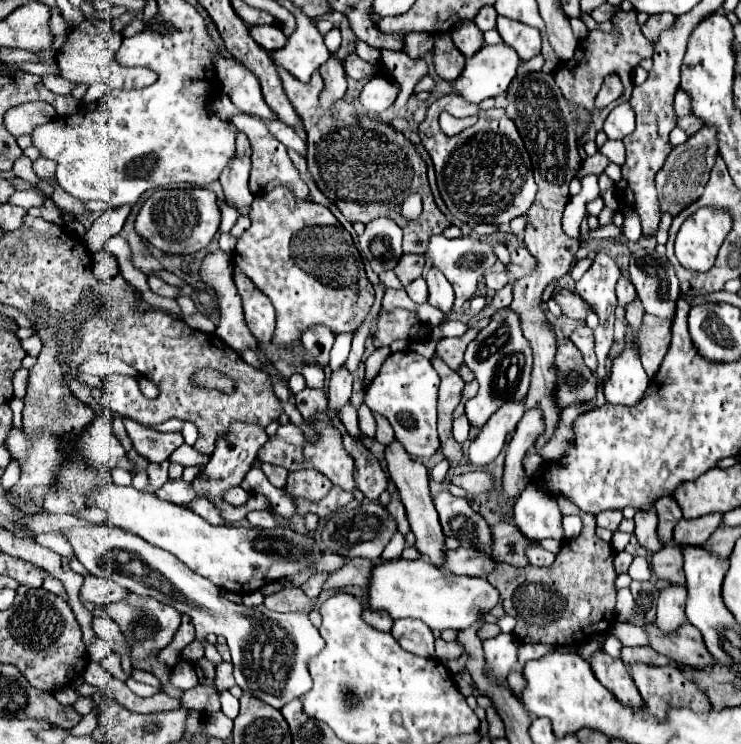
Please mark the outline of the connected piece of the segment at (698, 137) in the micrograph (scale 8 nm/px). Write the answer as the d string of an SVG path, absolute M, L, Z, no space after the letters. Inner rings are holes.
M701 128L693 138L689 138L685 144L681 144L681 146L677 146L669 152L663 168L657 172L657 192L659 192L661 210L667 210L669 214L675 216L703 194L707 150L709 150L709 156L711 156L711 168L713 168L713 162L715 162L715 156L717 156L715 134L717 134L717 130L713 130L713 128Z

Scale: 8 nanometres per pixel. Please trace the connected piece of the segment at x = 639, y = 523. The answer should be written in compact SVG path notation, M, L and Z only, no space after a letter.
M637 512L635 514L635 532L639 544L651 552L659 552L663 544L657 538L657 514L655 512Z

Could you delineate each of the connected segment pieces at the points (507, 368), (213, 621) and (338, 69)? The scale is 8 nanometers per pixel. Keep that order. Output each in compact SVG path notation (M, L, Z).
M509 306L499 308L491 316L489 326L485 326L477 334L477 338L467 346L465 364L473 370L475 378L479 380L479 392L469 402L465 402L465 412L471 426L481 428L491 418L491 414L495 414L503 406L503 402L527 396L533 366L533 350L521 332L519 314Z
M103 526L71 528L65 532L75 556L89 570L89 574L111 578L135 594L155 598L173 606L181 614L187 614L193 620L197 640L205 647L208 634L225 636L233 656L233 676L243 692L279 710L309 690L311 676L307 672L307 662L323 648L323 638L309 622L307 614L279 614L267 610L263 604L259 608L247 608L245 604L231 602L213 582L189 570L183 562L173 558L173 554L151 546L131 532Z
M331 54L331 58L319 68L319 72L325 80L325 90L321 92L321 106L331 106L335 100L343 98L347 90L347 74L343 68L343 60Z

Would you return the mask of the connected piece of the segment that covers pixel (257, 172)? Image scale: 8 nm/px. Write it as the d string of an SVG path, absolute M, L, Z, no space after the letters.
M237 114L233 120L235 128L243 130L247 136L249 136L249 142L251 142L251 148L253 148L253 168L251 168L251 176L249 176L249 190L253 194L263 194L263 192L269 192L273 186L293 186L293 192L297 194L297 198L309 198L309 188L307 184L301 180L297 168L293 166L289 154L287 154L287 148L267 130L267 126L261 122L261 120L255 120L253 116L247 116L247 114Z

